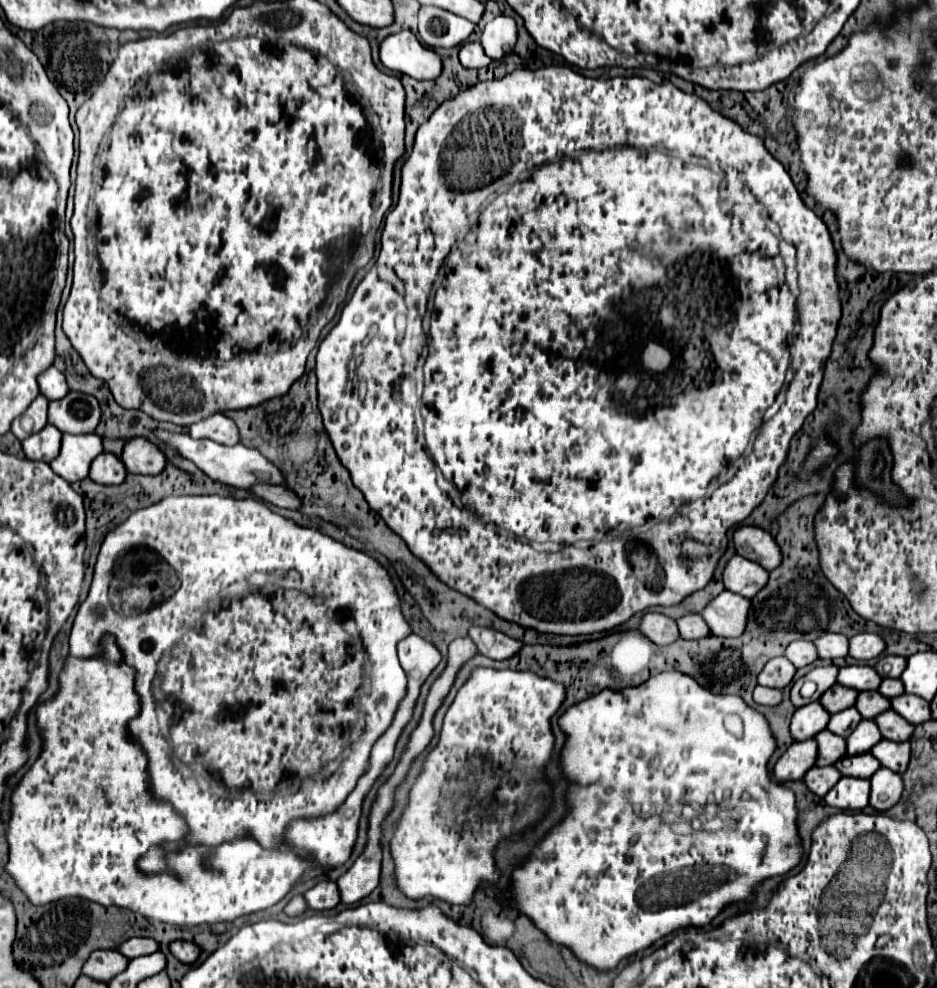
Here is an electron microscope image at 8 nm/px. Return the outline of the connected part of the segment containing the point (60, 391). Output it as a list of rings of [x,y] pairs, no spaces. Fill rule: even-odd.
[[[47,368],[47,372],[43,372],[39,378],[39,388],[41,388],[41,394],[47,398],[47,400],[61,400],[63,396],[67,396],[69,388],[67,388],[67,382],[65,382],[65,376],[55,368]]]

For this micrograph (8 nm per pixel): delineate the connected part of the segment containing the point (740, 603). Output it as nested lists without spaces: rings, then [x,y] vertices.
[[[725,590],[715,600],[711,600],[711,604],[703,610],[701,616],[703,620],[707,620],[711,634],[737,638],[745,632],[749,608],[751,608],[751,602],[747,598]]]

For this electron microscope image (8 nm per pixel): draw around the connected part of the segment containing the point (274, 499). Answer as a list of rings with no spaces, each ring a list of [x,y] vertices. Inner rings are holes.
[[[257,484],[251,490],[257,498],[271,502],[279,508],[289,508],[289,510],[299,510],[301,508],[301,498],[285,486],[267,486],[267,484]]]

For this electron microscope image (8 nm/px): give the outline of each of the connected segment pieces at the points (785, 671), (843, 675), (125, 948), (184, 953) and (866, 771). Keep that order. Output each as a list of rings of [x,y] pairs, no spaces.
[[[773,658],[765,664],[763,672],[759,674],[757,682],[767,688],[785,688],[793,682],[797,668],[787,660],[787,658]]]
[[[845,666],[839,670],[839,678],[837,678],[839,684],[847,688],[855,688],[859,692],[877,690],[881,680],[883,678],[871,666]]]
[[[131,938],[131,940],[127,940],[127,942],[123,942],[119,946],[119,952],[123,956],[127,956],[129,960],[139,958],[139,956],[147,956],[147,954],[153,954],[157,950],[159,950],[159,944],[153,938]]]
[[[177,940],[177,942],[173,942],[169,948],[171,948],[171,954],[173,954],[179,962],[183,962],[183,964],[193,964],[193,962],[199,958],[199,954],[197,954],[197,944],[195,944],[195,942]]]
[[[859,754],[859,756],[843,756],[835,768],[843,774],[843,776],[855,776],[855,778],[871,778],[879,768],[879,760],[875,760],[875,756],[867,754]]]

